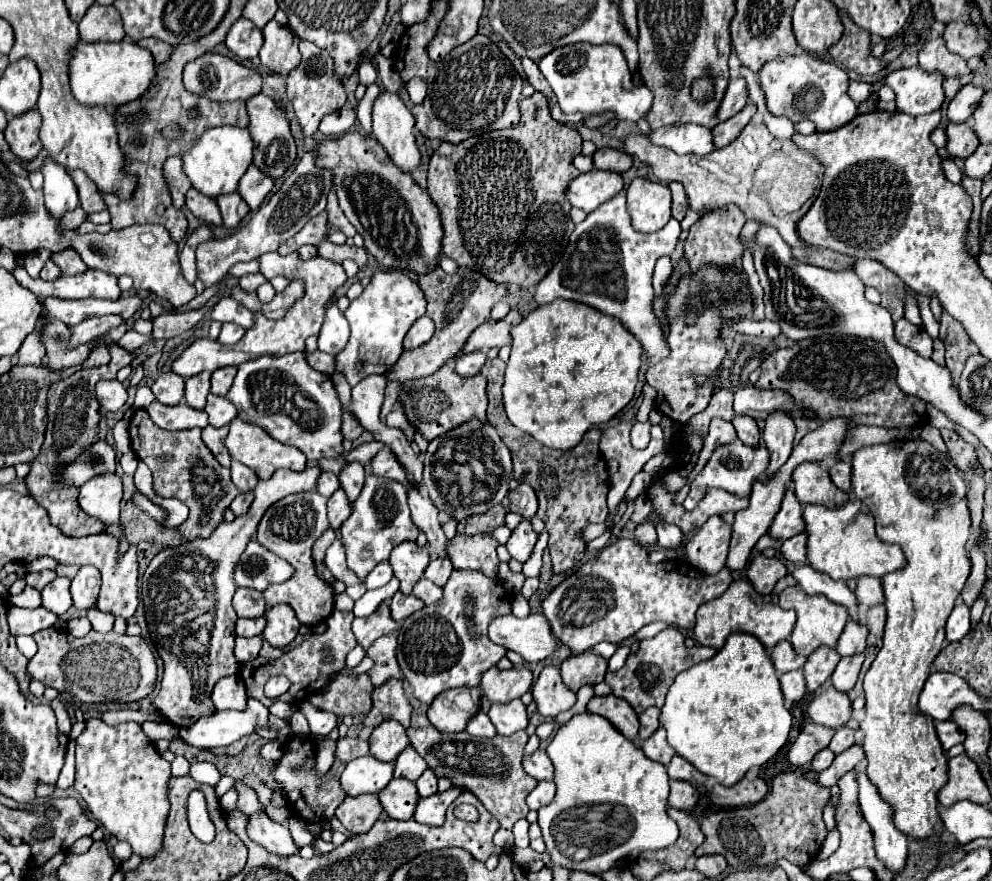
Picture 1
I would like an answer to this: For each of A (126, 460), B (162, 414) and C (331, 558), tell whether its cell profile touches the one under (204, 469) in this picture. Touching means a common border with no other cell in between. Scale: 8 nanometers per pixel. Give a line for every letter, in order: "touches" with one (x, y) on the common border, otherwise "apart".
A: touches (135, 454)
B: touches (166, 428)
C: apart

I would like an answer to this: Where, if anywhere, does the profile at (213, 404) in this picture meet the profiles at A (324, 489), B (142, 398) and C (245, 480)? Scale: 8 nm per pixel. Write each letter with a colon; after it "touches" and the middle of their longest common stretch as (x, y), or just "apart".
A: apart
B: apart
C: apart

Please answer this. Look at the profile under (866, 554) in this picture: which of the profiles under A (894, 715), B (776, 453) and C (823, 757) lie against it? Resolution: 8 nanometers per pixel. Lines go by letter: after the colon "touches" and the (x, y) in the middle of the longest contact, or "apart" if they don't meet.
A: touches (885, 542)
B: apart
C: apart

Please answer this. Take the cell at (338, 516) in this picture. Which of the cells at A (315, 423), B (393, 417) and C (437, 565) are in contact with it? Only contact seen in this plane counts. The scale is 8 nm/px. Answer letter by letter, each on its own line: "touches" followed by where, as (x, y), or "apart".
A: apart
B: apart
C: apart

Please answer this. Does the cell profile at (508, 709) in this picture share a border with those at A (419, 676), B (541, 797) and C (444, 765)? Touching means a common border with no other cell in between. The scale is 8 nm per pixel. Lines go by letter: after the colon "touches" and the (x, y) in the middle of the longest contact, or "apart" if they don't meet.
A: apart
B: apart
C: touches (510, 734)

